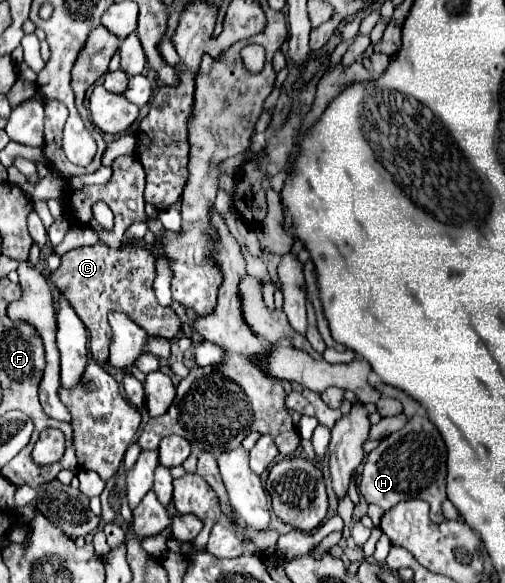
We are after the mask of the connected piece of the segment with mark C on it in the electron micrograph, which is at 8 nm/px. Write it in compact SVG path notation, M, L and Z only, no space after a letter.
M128 242L118 250L112 250L106 244L74 248L62 256L60 268L50 274L50 282L66 296L68 304L88 328L90 350L98 364L108 362L108 342L112 334L108 334L106 314L110 310L124 310L138 326L148 330L148 334L172 340L180 332L178 314L170 306L160 306L154 296L154 278L156 258L146 246L136 242Z

